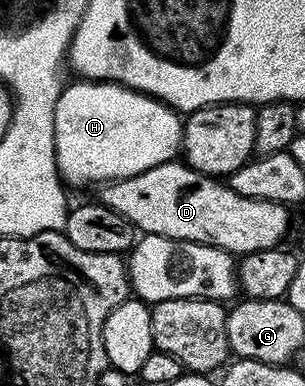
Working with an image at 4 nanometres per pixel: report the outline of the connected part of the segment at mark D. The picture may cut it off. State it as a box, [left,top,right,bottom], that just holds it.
[99,159,288,255]

